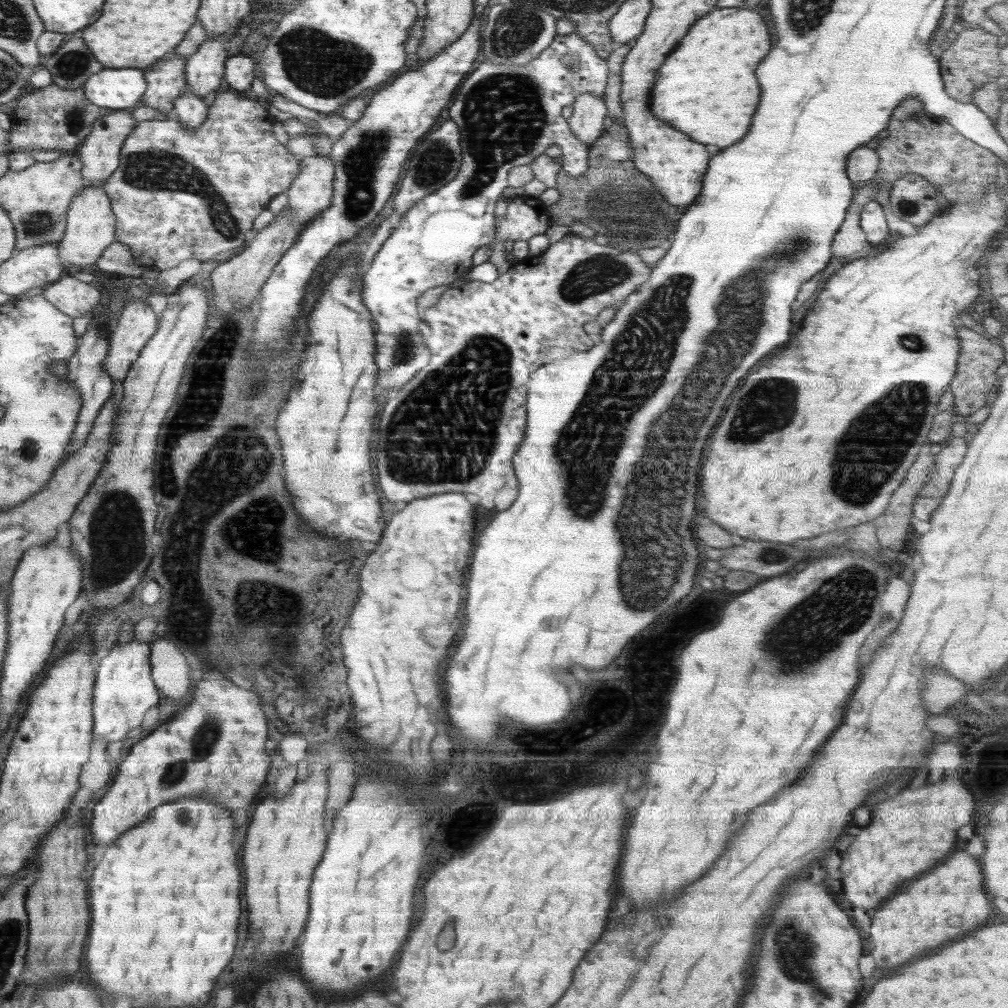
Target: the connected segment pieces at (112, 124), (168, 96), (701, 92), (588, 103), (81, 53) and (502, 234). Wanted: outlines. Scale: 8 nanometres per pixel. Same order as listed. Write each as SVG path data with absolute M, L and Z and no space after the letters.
M128 109L111 110L92 124L92 132L84 139L75 153L82 157L85 168L81 170L82 178L86 178L89 186L103 186L104 182L117 170L121 160L122 145L126 137L134 132L138 122L132 118L132 112Z
M170 52L160 62L154 62L154 66L146 67L144 71L149 86L146 86L140 104L162 112L166 119L171 118L174 101L188 89L184 65L184 58Z
M712 9L690 26L660 65L649 98L652 114L696 142L732 146L750 126L760 96L754 70L768 50L768 28L754 10Z
M584 93L574 99L573 113L568 119L570 130L585 146L592 146L602 135L607 106L604 96Z
M78 34L69 37L65 44L42 64L52 73L52 83L60 88L80 88L90 76L98 74L104 68L104 64L96 62L84 40L76 36Z
M518 196L508 199L508 209L502 218L495 218L496 235L493 242L505 242L506 240L529 240L536 234L545 234L550 226L549 208L538 197Z

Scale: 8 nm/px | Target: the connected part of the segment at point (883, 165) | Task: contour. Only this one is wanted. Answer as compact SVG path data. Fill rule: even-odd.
M892 118L886 129L890 134L879 142L875 150L879 156L879 168L872 178L877 182L878 191L885 191L884 197L889 196L896 179L910 173L920 174L936 187L940 196L946 196L952 202L974 202L978 196L983 196L988 183L998 180L1000 158L962 136L954 126L940 118L932 126L922 126L912 118L904 121Z

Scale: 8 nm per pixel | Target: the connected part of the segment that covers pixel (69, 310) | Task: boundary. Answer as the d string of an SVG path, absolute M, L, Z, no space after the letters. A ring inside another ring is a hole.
M72 274L45 286L42 295L58 310L72 318L80 318L90 311L97 312L96 304L102 298L102 294L96 288L92 288L92 284L74 280Z

